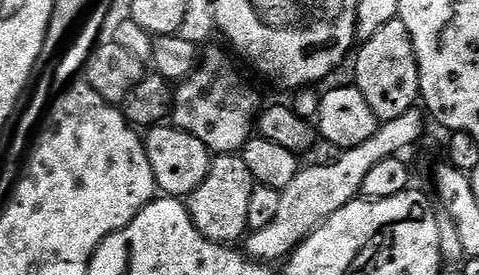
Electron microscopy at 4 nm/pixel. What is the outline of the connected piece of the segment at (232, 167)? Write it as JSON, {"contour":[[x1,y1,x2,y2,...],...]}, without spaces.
{"contour":[[218,154,212,160,209,175,205,175,205,183,201,183,201,187,197,187,186,202,197,231,218,245,231,245,239,236,240,240,248,232,249,198,255,186,253,175,249,175,249,167,245,167,245,159,241,155]]}

